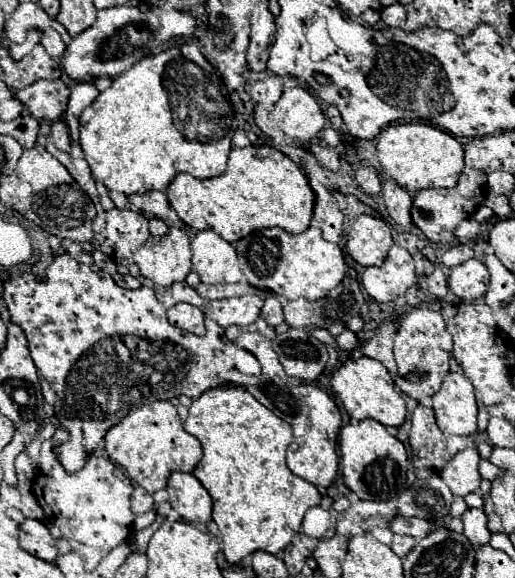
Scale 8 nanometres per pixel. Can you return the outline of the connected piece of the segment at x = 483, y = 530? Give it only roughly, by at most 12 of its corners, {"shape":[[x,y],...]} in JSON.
{"shape":[[481,509],[461,515],[465,537],[485,545],[491,537]]}

